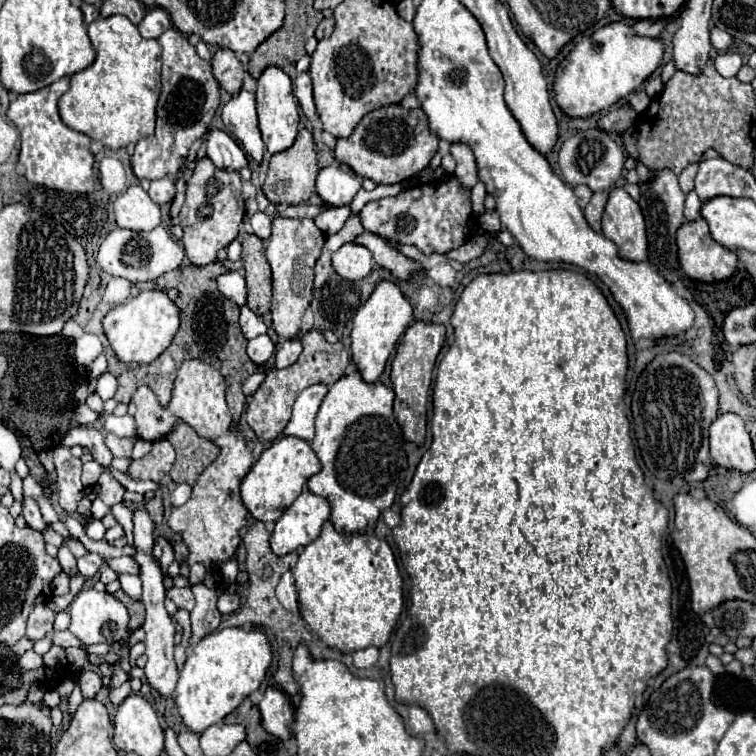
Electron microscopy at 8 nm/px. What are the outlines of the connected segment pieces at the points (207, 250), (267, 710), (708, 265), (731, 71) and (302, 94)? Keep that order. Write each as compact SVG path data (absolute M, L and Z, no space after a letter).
M202 158L186 188L186 204L180 210L180 226L184 228L182 244L194 266L206 266L216 260L218 250L226 248L236 236L244 218L244 200L240 196L238 172L218 170L210 158Z
M268 688L264 700L260 702L262 728L280 740L292 740L294 732L290 730L294 722L294 710L288 696L278 688Z
M702 218L682 224L682 228L678 228L678 232L676 232L676 244L678 244L678 262L680 262L682 270L686 272L686 276L690 276L692 280L722 282L722 280L728 280L736 270L736 262L738 262L736 254L710 238L708 224Z
M720 52L716 58L714 58L714 66L716 70L726 76L726 78L732 78L738 74L738 70L742 68L742 58L740 54L734 54L734 52Z
M300 72L296 76L296 80L294 80L294 96L300 102L302 112L308 118L312 118L316 114L316 108L314 108L314 100L312 100L312 82L310 82L310 74L308 72Z

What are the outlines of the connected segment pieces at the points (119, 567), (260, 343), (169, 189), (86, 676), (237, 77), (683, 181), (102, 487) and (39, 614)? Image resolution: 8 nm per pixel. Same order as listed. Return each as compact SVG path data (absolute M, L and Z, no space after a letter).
M120 556L120 558L110 558L106 564L116 572L116 574L138 574L138 564L130 556Z
M262 334L262 336L256 336L248 342L248 356L254 364L262 366L266 364L274 354L274 342L270 340L268 334Z
M160 178L160 180L152 180L150 182L150 188L148 188L148 194L150 198L164 206L164 204L170 204L174 200L174 194L176 194L176 188L174 188L174 182L172 178Z
M86 670L80 676L80 688L82 688L82 696L84 698L94 698L96 692L104 686L104 678L100 678L94 670Z
M218 50L212 58L212 74L218 80L220 88L224 88L230 96L238 94L242 90L242 78L244 68L238 60L238 56L232 50Z
M690 164L688 168L682 170L682 174L680 174L680 188L682 188L684 192L690 192L690 190L694 188L696 170L698 170L698 164Z
M104 470L102 474L100 474L100 478L98 478L98 482L96 482L96 492L98 492L98 498L104 502L104 504L108 504L108 506L114 506L114 504L118 504L118 502L122 502L122 496L124 496L124 488L122 488L122 484L108 472L108 470Z
M38 604L34 608L34 612L28 618L28 628L26 628L26 636L30 640L40 640L46 638L54 632L54 612L46 606L46 604Z

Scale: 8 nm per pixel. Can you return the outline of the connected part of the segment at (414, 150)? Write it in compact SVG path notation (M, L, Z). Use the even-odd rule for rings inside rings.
M400 104L382 106L362 118L350 138L338 138L334 156L350 166L358 176L370 178L376 184L398 184L424 170L438 152L438 136L430 132L428 118L422 108L408 110Z

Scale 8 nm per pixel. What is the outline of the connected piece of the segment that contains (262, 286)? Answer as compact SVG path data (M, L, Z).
M246 234L242 238L242 260L246 270L246 288L248 288L248 308L264 316L270 310L272 300L272 286L270 286L270 264L264 254L264 242L254 236Z

